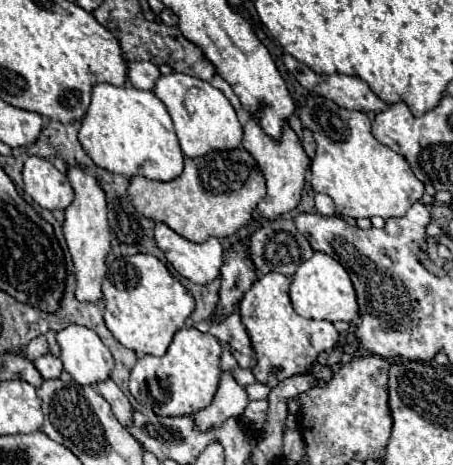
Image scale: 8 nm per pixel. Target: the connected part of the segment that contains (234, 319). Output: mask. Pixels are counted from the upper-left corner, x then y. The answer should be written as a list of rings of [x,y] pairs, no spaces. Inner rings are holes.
[[[233,311],[231,315],[227,315],[223,321],[213,323],[209,327],[209,333],[213,337],[217,337],[223,345],[227,345],[231,349],[231,355],[237,359],[237,363],[243,369],[251,369],[255,365],[255,357],[253,357],[253,349],[251,349],[251,341],[247,335],[247,329],[241,323],[239,311]]]

